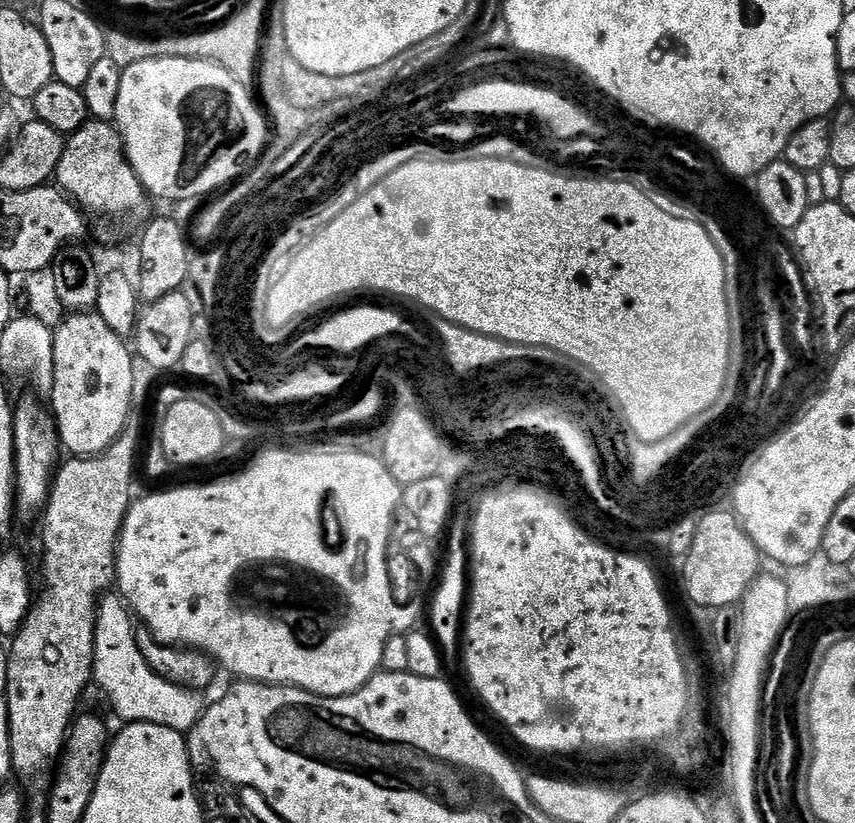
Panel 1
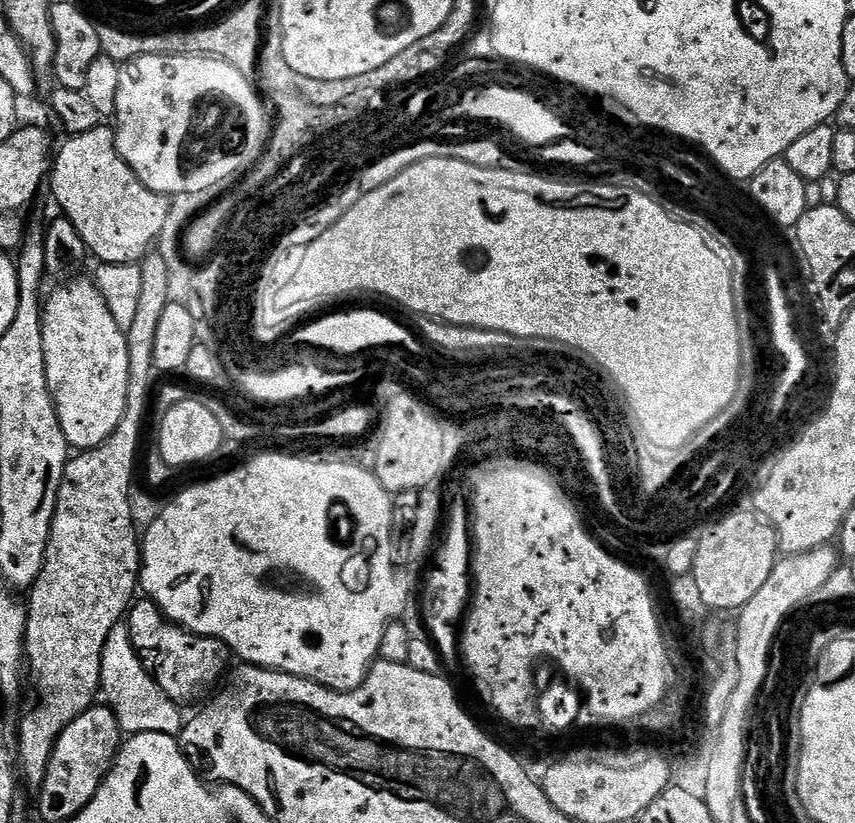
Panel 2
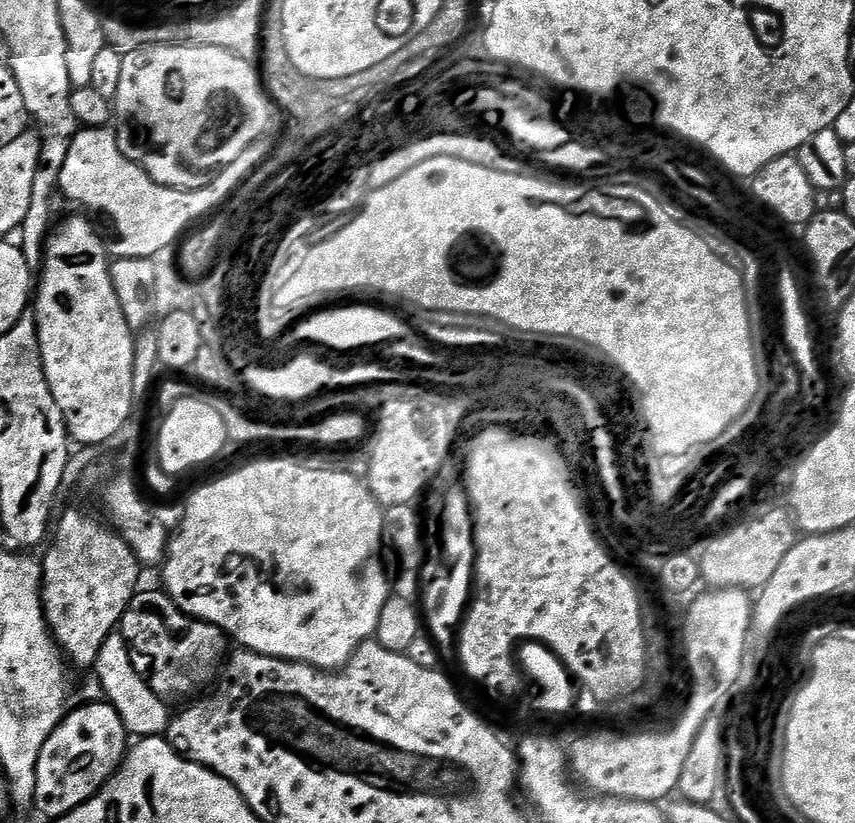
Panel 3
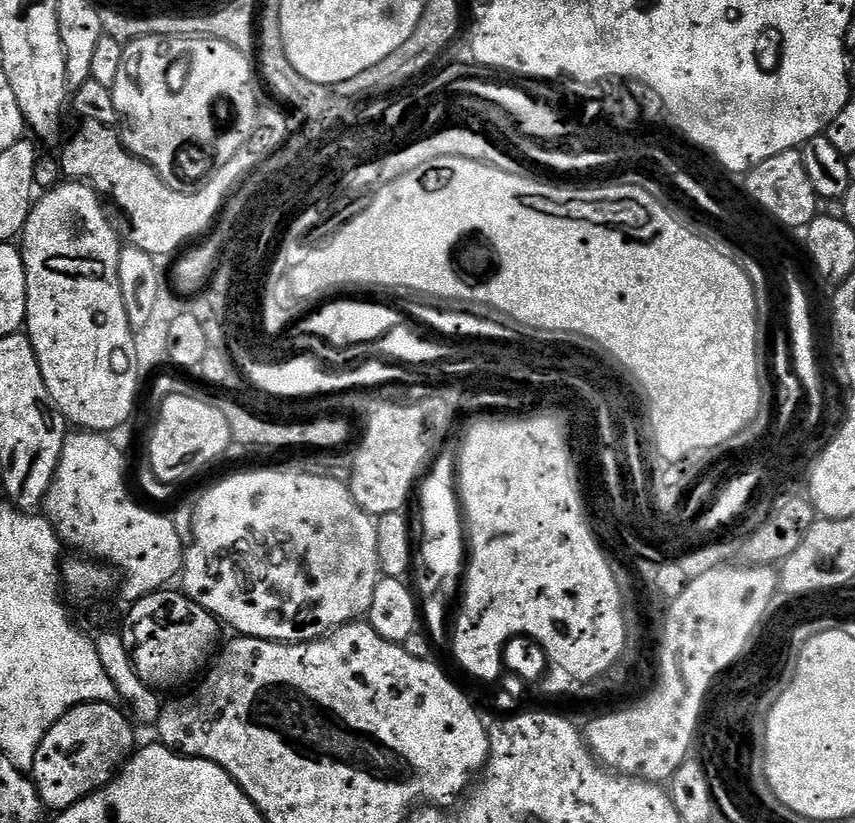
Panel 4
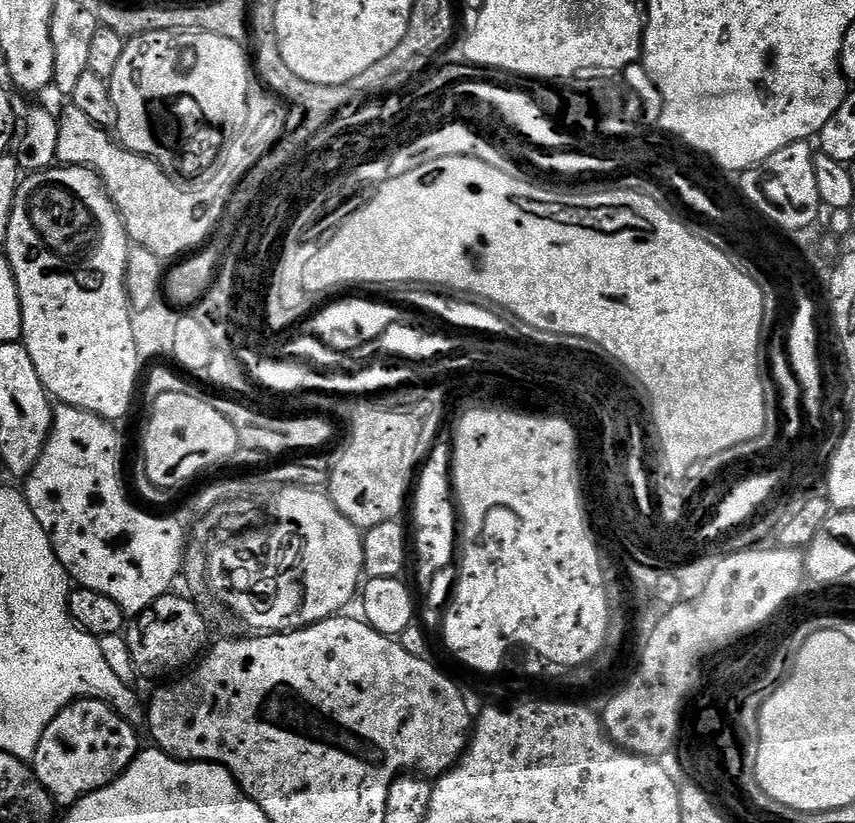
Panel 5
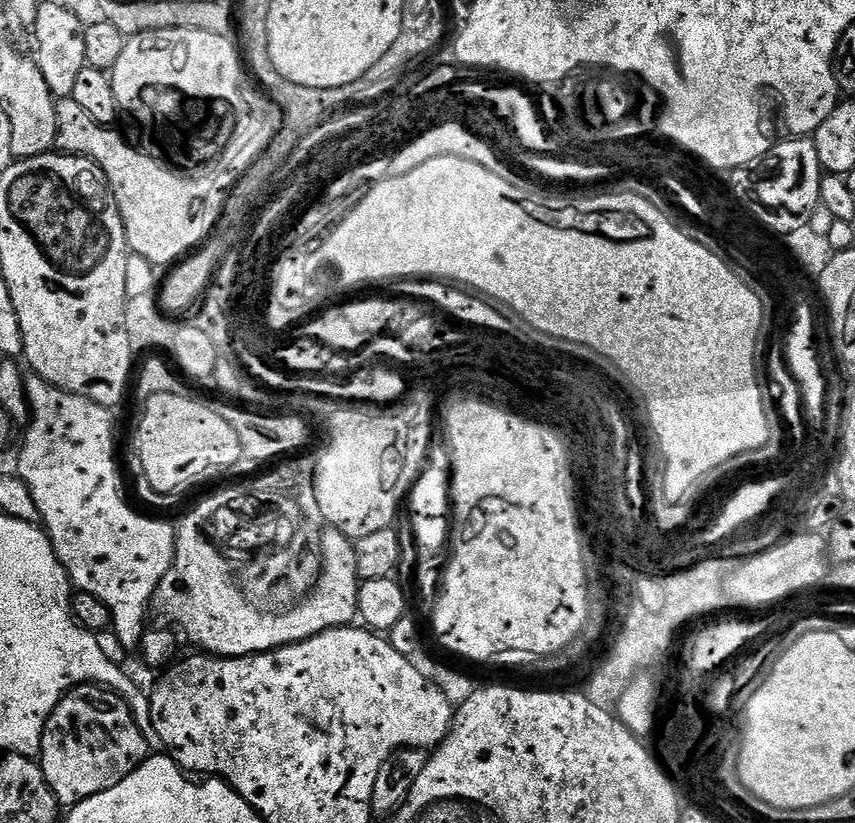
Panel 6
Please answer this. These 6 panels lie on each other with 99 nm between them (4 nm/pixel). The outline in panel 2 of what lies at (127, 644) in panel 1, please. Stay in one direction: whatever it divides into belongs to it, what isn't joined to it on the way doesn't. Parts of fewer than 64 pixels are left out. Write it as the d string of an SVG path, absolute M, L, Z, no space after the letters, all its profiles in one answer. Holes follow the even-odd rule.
M105 658L102 662L102 678L100 679L103 699L116 713L120 723L121 733L128 736L138 734L166 734L167 736L179 737L186 723L186 716L180 713L181 705L171 700L163 692L152 673L146 669L144 661L140 658L135 660L112 660Z

